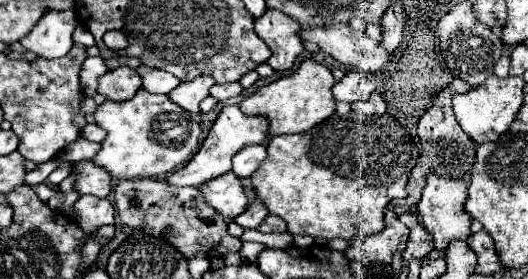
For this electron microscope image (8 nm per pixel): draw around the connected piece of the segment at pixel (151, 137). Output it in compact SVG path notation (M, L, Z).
M140 89L128 101L104 101L94 113L96 125L106 131L102 149L92 159L114 179L158 177L174 171L198 151L200 125L188 111L168 99L168 95L152 95Z

